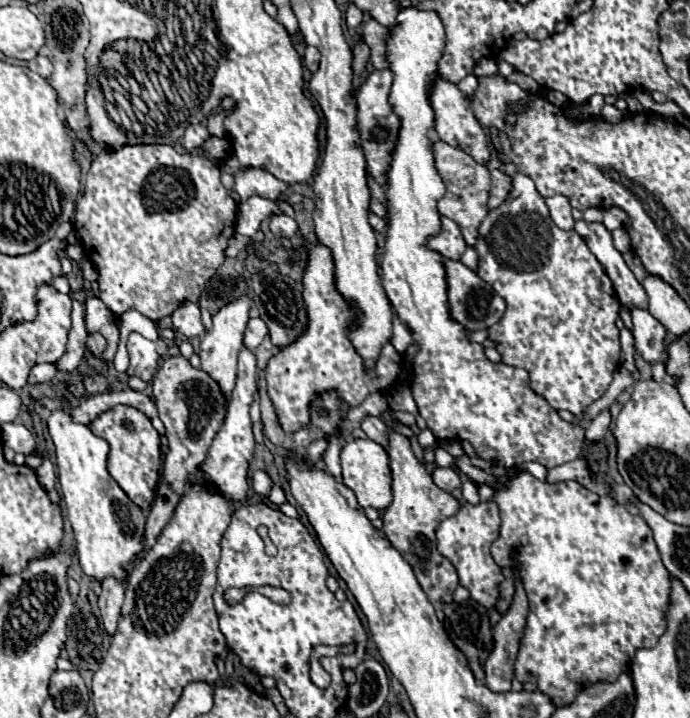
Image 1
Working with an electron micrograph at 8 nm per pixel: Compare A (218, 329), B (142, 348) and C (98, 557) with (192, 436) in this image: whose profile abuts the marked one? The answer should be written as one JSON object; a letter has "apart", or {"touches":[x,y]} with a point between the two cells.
{"A":{"touches":[215,381]},"B":{"touches":[158,367]},"C":{"touches":[143,537]}}

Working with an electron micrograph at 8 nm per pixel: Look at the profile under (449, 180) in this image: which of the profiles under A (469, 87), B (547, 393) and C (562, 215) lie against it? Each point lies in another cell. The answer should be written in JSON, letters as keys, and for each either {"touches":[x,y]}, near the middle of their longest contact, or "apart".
{"A":"apart","B":{"touches":[479,226]},"C":"apart"}

